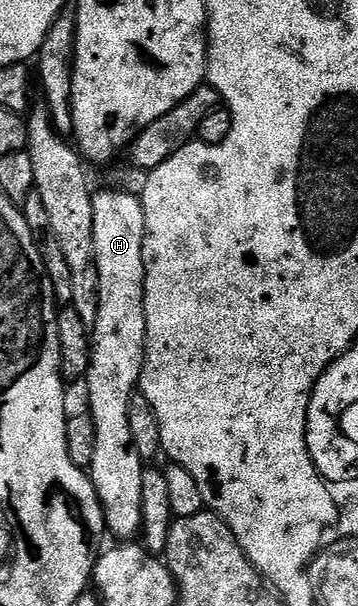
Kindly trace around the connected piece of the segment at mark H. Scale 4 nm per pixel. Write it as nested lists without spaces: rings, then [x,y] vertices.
[[[105,189],[102,193],[99,191],[93,193],[93,238],[95,239],[95,251],[93,252],[93,262],[97,265],[97,299],[95,302],[95,308],[97,308],[97,318],[91,321],[91,348],[89,350],[89,372],[84,378],[83,385],[89,388],[89,406],[87,406],[87,412],[90,417],[93,418],[93,426],[95,427],[95,456],[91,459],[91,463],[88,467],[88,475],[93,480],[93,486],[97,492],[97,498],[101,500],[101,510],[105,516],[105,528],[111,534],[114,533],[117,539],[133,539],[140,534],[141,520],[143,519],[143,471],[146,466],[143,464],[143,458],[139,455],[139,451],[133,445],[133,436],[131,435],[131,419],[127,419],[127,411],[129,410],[129,404],[133,398],[135,390],[138,388],[141,379],[141,368],[145,366],[145,336],[147,335],[147,319],[145,318],[145,268],[143,267],[143,243],[145,242],[145,212],[141,206],[140,196],[136,192],[134,193],[120,193],[117,189]]]

